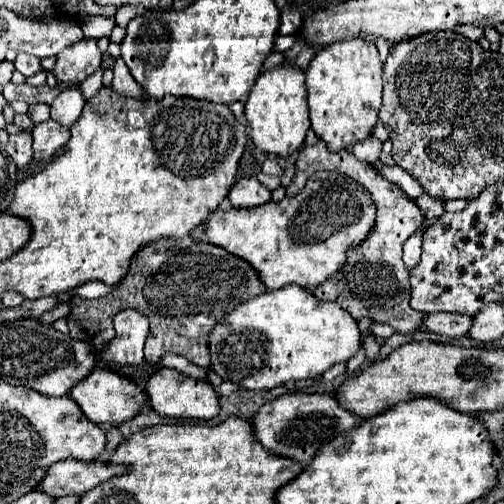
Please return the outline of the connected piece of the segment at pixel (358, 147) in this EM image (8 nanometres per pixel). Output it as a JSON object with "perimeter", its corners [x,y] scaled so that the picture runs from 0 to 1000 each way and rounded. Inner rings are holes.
{"perimeter":[[[738,268],[738,272],[722,276],[722,280],[710,280],[710,284],[698,292],[698,300],[702,300],[702,308],[706,308],[710,315],[718,315],[718,319],[742,327],[742,323],[754,315],[758,284]]]}

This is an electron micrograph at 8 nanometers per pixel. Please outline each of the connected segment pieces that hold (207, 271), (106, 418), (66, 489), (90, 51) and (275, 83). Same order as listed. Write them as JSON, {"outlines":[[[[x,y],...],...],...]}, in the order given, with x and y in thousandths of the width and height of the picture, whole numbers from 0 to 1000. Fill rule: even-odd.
{"outlines":[[[[377,466],[325,470],[298,478],[262,510],[250,550],[210,589],[175,597],[143,585],[135,625],[139,669],[175,677],[190,700],[202,700],[226,669],[226,625],[262,609],[298,633],[298,665],[290,673],[290,716],[298,724],[341,696],[405,732],[417,724],[413,661],[452,617],[524,577],[528,569],[516,562],[512,542],[440,490],[389,478]]],[[[187,732],[171,752],[163,752],[163,760],[151,760],[135,784],[147,792],[147,800],[155,800],[155,808],[167,815],[167,823],[190,843],[246,839],[294,804],[290,780],[278,764],[254,756],[250,748],[242,748],[234,740],[210,736],[210,732]]],[[[131,911],[95,927],[83,958],[75,958],[75,974],[99,986],[131,986],[131,982],[163,982],[187,970],[194,958],[218,950],[222,942],[238,942],[246,935],[242,923],[210,923],[206,915],[151,915]]],[[[163,77],[131,101],[111,109],[111,129],[103,145],[111,149],[115,169],[159,169],[171,153],[179,153],[198,133],[202,109],[187,77]]],[[[556,129],[548,137],[524,141],[484,204],[484,228],[492,248],[492,268],[500,284],[520,300],[560,315],[571,315],[603,284],[607,260],[615,256],[611,204],[607,204],[607,169],[603,141],[575,129]]]]}

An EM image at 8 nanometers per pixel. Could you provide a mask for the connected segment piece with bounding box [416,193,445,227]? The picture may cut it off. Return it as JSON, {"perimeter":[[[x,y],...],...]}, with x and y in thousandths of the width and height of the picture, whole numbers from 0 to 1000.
{"perimeter":[[[833,387],[829,395],[825,395],[825,407],[833,411],[833,419],[845,427],[845,450],[853,450],[877,423],[881,417],[881,397],[877,395],[861,395],[861,391],[853,391],[853,387]]]}

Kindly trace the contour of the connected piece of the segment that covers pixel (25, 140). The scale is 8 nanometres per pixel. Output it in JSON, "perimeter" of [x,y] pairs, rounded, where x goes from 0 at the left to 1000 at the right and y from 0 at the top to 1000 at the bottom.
{"perimeter":[[[56,264],[20,268],[20,280],[12,284],[8,296],[28,315],[32,331],[48,331],[63,315],[63,268],[56,268]]]}

